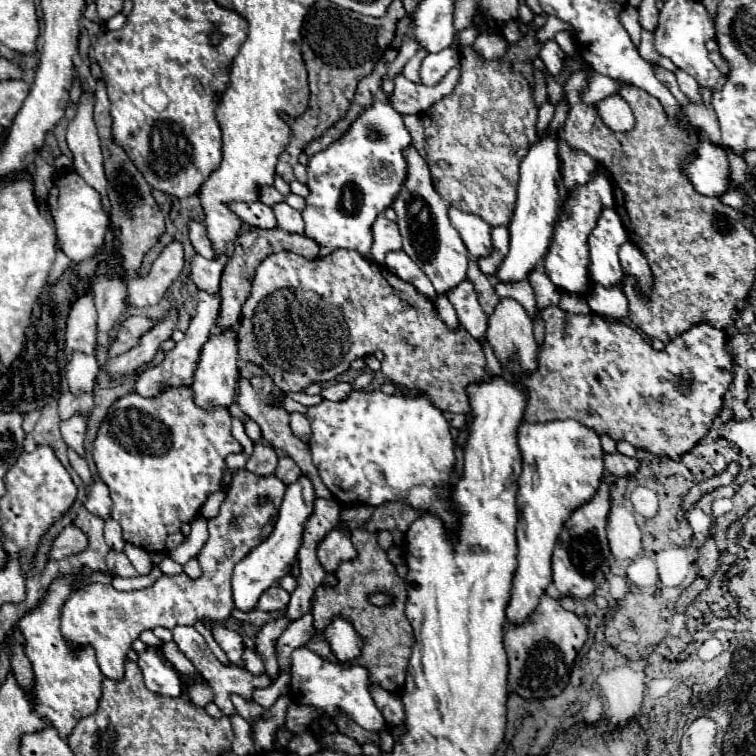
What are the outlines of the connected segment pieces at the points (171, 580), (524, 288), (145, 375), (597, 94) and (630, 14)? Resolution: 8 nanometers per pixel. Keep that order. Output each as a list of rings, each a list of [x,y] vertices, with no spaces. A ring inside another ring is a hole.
[[[239,470],[233,476],[231,490],[221,504],[219,516],[209,520],[209,540],[197,556],[203,562],[201,578],[192,580],[184,572],[163,575],[153,586],[133,592],[119,592],[111,584],[91,582],[75,590],[63,604],[63,638],[77,650],[91,646],[97,654],[97,664],[103,676],[109,680],[121,680],[131,642],[137,640],[143,630],[153,630],[157,626],[175,628],[177,624],[193,626],[199,620],[223,622],[233,610],[229,590],[233,566],[271,534],[283,494],[285,484],[277,476],[261,478],[247,470]]]
[[[529,280],[515,282],[515,284],[497,282],[497,284],[495,284],[495,290],[497,290],[497,294],[499,294],[501,298],[503,298],[503,296],[509,296],[509,298],[515,298],[517,302],[521,302],[523,308],[531,314],[531,320],[535,320],[535,316],[539,314],[539,308],[537,308],[537,302],[535,302],[535,296],[533,296],[533,288],[531,288]]]
[[[199,292],[199,306],[197,306],[197,314],[193,316],[189,330],[185,332],[185,338],[181,342],[175,344],[175,348],[165,354],[165,360],[159,366],[149,366],[145,372],[139,374],[135,390],[145,396],[145,398],[155,398],[155,394],[159,394],[159,386],[189,386],[193,382],[193,374],[195,374],[195,366],[199,362],[199,350],[203,348],[203,342],[207,342],[211,328],[215,326],[219,314],[219,296],[211,296],[207,292]]]
[[[587,68],[587,72],[591,74],[589,86],[587,86],[585,94],[583,94],[583,100],[585,100],[587,104],[599,102],[599,100],[615,94],[615,92],[623,86],[623,82],[613,80],[613,78],[609,78],[609,76],[601,76],[599,72],[595,72],[595,70],[591,70],[591,68]]]
[[[625,6],[623,12],[619,14],[619,20],[623,24],[623,28],[629,32],[633,44],[637,46],[639,44],[639,34],[641,34],[641,24],[639,24],[639,14],[637,14],[637,8],[635,6]]]

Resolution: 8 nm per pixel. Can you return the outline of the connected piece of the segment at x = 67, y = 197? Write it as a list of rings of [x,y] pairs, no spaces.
[[[75,170],[61,174],[55,180],[53,190],[47,204],[55,222],[55,232],[61,250],[76,263],[91,258],[105,244],[105,232],[109,228],[109,218],[103,210],[101,194],[95,188],[91,188],[83,178],[79,178]]]

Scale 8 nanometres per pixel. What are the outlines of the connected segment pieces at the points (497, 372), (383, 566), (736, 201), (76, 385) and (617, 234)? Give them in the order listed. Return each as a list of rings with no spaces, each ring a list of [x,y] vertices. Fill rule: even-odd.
[[[485,342],[485,344],[483,344],[483,348],[485,348],[485,358],[487,358],[487,374],[489,374],[489,376],[493,376],[493,378],[503,376],[503,368],[501,368],[501,364],[497,362],[495,354],[491,352],[491,346]]]
[[[353,530],[351,536],[359,556],[355,560],[343,562],[335,576],[339,578],[339,584],[335,588],[325,588],[319,586],[313,596],[313,628],[315,634],[313,638],[305,644],[305,648],[313,650],[327,662],[337,662],[341,666],[363,666],[369,672],[369,684],[371,686],[381,686],[387,692],[403,692],[403,682],[409,666],[409,656],[411,656],[411,646],[415,644],[413,628],[409,620],[405,618],[405,600],[407,600],[407,588],[405,580],[399,578],[395,566],[387,560],[385,552],[377,544],[377,534],[375,532],[365,532],[365,530]],[[381,592],[389,594],[393,598],[391,604],[387,606],[375,606],[369,602],[369,596]],[[337,616],[347,618],[355,632],[363,640],[361,654],[349,662],[339,662],[329,648],[327,638],[323,638],[323,630],[329,626],[331,620]]]
[[[729,188],[729,190],[725,192],[725,196],[721,198],[721,202],[723,202],[725,206],[731,206],[731,208],[735,208],[735,210],[741,210],[741,206],[743,206],[743,196],[741,196],[741,192]]]
[[[73,354],[71,362],[67,364],[67,384],[69,384],[69,392],[73,396],[79,396],[83,392],[93,392],[95,386],[95,378],[97,378],[99,366],[95,356],[87,356],[87,354]]]
[[[605,208],[589,236],[591,264],[589,274],[595,282],[603,286],[615,286],[623,280],[623,270],[619,264],[619,246],[629,240],[621,218],[613,208]]]

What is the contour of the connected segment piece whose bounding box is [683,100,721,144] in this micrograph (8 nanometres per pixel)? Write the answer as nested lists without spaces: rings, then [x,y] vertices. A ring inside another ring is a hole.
[[[703,100],[703,104],[689,102],[687,106],[683,106],[683,114],[697,130],[701,130],[703,138],[711,140],[713,144],[719,144],[719,122],[713,108],[709,106],[709,100]]]

